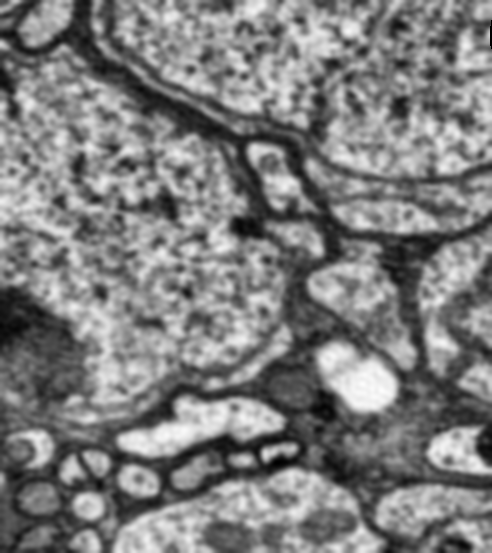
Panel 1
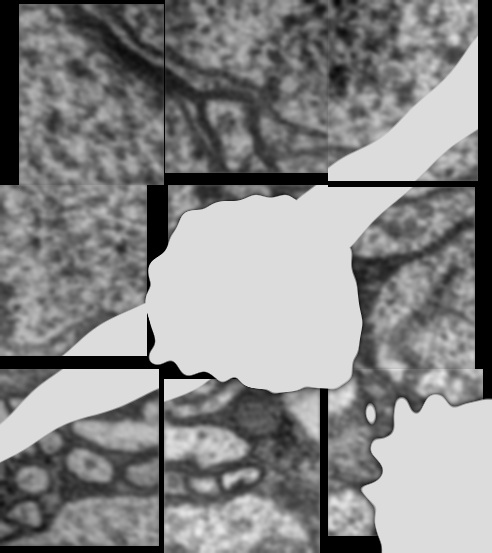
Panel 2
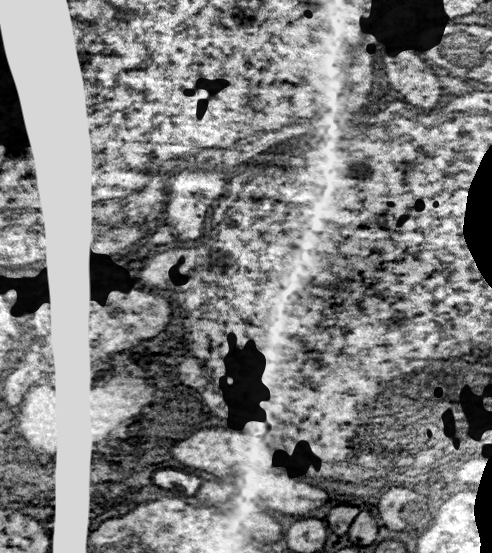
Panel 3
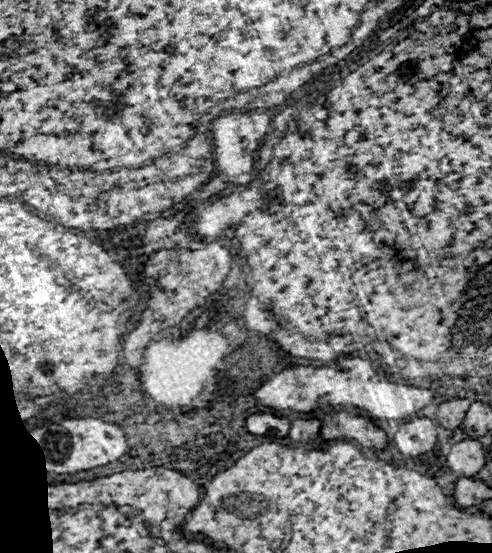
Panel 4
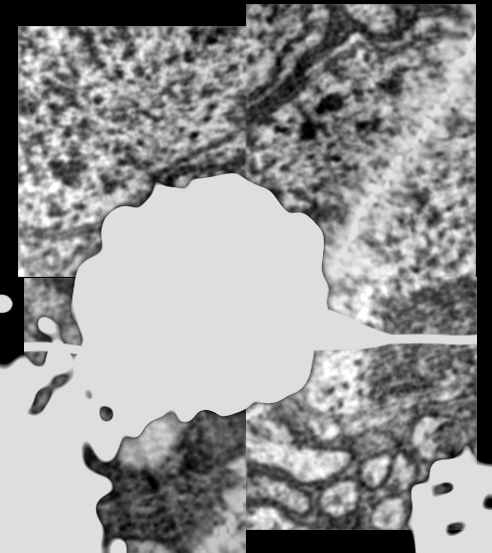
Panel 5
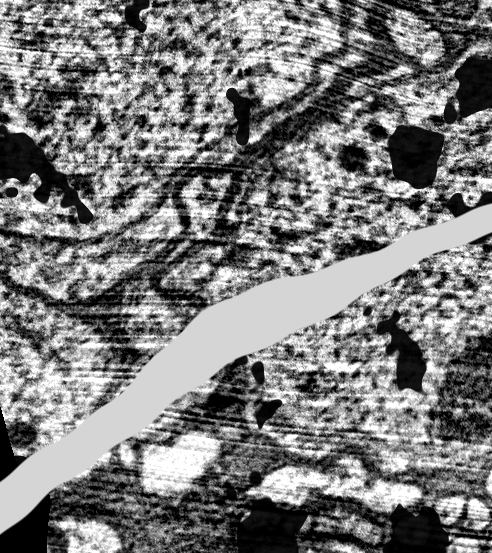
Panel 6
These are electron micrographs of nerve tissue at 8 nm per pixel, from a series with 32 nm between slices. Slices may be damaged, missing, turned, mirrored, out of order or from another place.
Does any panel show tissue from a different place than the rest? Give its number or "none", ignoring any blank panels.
none

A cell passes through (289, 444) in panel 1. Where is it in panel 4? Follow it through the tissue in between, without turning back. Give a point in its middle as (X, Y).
(263, 424)

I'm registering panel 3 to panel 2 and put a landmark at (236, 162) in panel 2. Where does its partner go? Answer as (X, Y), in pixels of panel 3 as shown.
(189, 232)

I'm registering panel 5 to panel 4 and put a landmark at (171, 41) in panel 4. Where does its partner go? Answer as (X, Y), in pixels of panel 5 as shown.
(129, 111)

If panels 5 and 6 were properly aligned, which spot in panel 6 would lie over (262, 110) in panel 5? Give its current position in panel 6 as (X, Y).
(302, 125)

